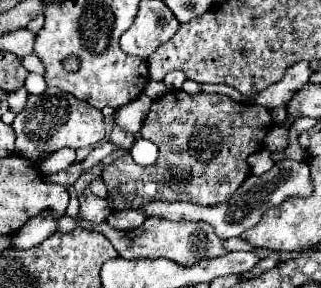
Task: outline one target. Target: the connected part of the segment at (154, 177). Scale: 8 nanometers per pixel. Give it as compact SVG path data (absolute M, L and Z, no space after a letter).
M173 89L153 101L141 127L143 139L159 147L159 159L149 167L141 167L131 155L123 155L105 167L101 179L109 191L121 187L125 197L139 205L149 201L187 201L215 207L225 203L249 177L247 157L263 149L263 137L271 123L271 111L265 107L239 103L227 95L187 95Z

